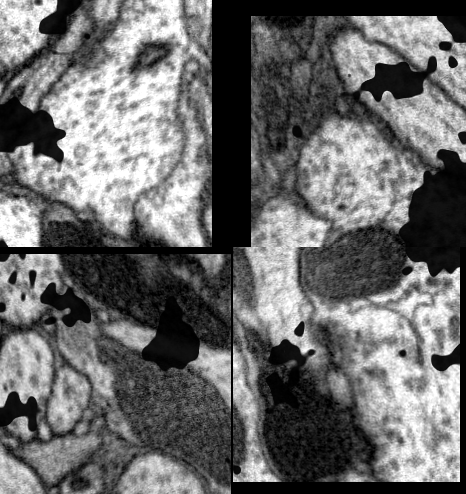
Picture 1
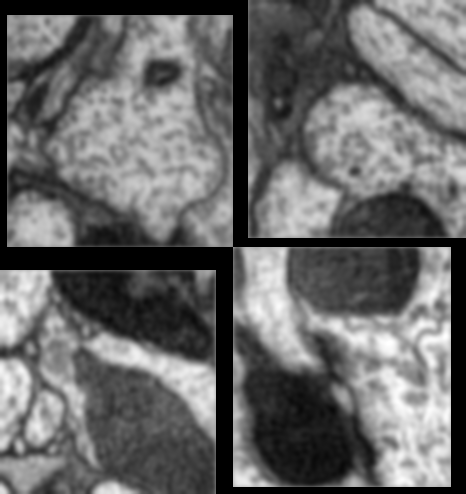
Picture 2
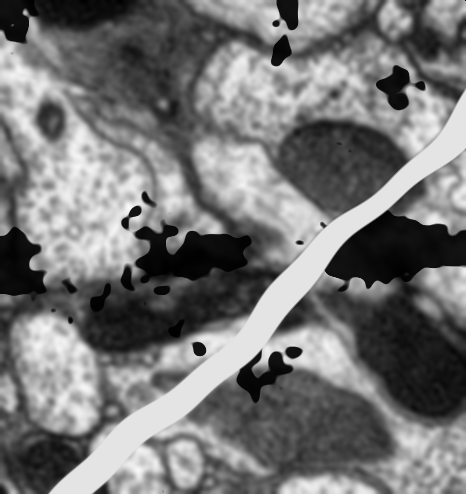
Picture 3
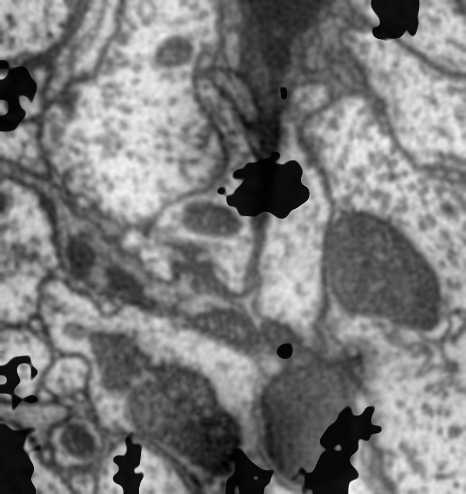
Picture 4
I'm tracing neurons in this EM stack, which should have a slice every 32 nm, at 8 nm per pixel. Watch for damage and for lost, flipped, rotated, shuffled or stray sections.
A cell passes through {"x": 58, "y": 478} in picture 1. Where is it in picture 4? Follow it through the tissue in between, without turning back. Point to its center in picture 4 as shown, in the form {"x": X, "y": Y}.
{"x": 35, "y": 418}

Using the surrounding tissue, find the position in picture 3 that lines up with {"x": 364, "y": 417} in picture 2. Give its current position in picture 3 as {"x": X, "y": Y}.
{"x": 451, "y": 310}

